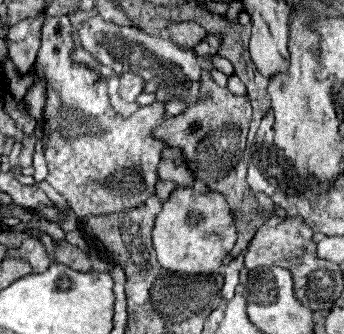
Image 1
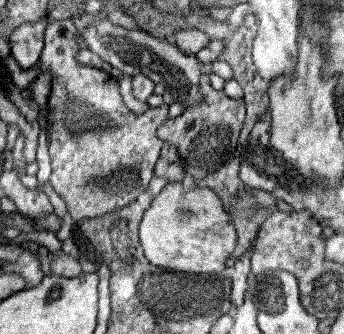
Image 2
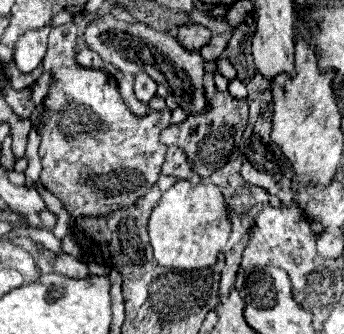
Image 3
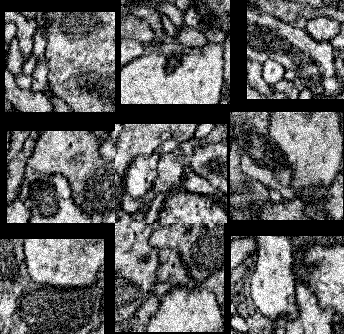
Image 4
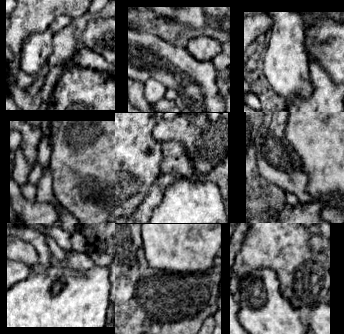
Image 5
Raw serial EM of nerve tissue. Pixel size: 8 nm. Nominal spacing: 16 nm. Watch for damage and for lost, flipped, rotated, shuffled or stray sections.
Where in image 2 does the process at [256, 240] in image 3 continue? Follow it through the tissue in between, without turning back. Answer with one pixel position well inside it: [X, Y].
[291, 240]

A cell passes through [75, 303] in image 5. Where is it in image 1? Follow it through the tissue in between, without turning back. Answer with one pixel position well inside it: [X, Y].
[63, 312]

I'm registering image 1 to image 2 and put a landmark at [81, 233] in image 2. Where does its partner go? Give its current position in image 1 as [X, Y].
[88, 229]

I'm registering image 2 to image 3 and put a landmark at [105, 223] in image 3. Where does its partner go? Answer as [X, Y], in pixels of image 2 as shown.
[100, 225]

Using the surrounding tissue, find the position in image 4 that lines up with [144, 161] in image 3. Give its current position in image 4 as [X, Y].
[138, 267]

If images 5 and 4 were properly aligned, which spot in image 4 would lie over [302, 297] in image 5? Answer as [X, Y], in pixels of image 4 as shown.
[93, 205]

